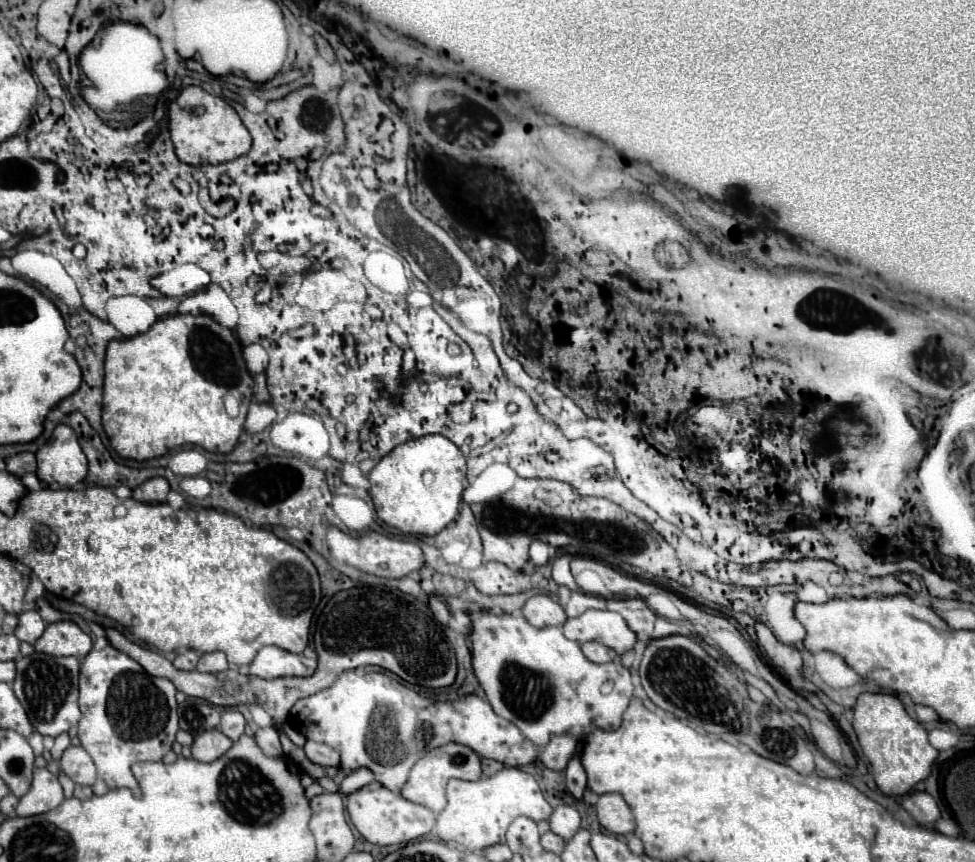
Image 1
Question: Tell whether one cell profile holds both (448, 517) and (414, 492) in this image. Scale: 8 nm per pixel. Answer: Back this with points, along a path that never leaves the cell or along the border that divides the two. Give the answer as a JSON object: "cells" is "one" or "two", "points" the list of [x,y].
{"cells":"one","points":[[445,520]]}

